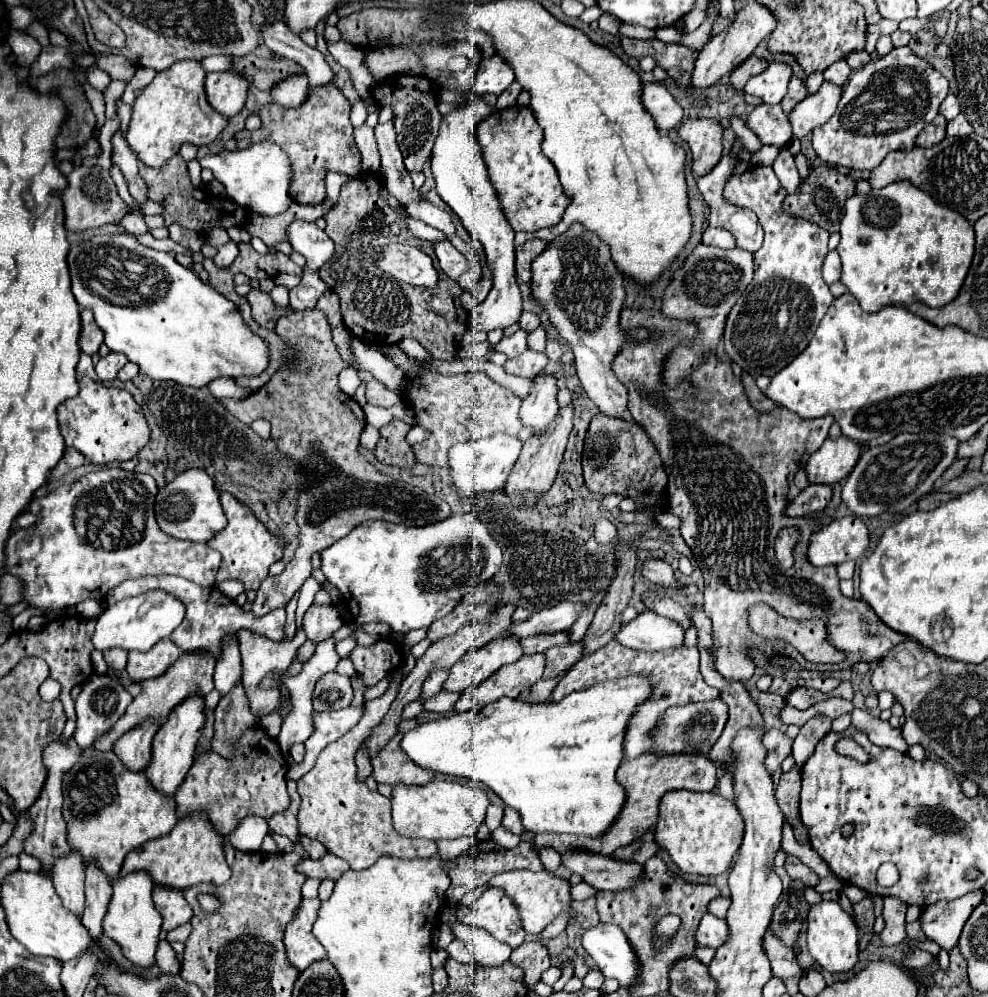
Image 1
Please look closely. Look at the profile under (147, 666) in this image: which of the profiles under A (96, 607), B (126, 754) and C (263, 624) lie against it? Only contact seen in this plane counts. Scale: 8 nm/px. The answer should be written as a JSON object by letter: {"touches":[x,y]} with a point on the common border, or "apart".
{"A":"apart","B":"apart","C":{"touches":[175,644]}}

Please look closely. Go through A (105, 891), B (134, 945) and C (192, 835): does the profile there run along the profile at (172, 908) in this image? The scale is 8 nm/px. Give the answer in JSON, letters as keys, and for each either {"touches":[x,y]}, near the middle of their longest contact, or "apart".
{"A":"apart","B":{"touches":[156,908]},"C":{"touches":[168,888]}}

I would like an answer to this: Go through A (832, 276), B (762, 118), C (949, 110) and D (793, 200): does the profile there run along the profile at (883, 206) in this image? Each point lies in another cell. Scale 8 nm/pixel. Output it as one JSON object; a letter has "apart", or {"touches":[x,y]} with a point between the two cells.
{"A":{"touches":[841,263]},"B":"apart","C":"apart","D":{"touches":[843,212]}}

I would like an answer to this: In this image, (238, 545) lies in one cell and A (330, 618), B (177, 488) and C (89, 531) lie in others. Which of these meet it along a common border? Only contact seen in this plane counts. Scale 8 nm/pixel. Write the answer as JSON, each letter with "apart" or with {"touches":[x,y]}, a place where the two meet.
{"A":"apart","B":{"touches":[225,516]},"C":{"touches":[220,560]}}

